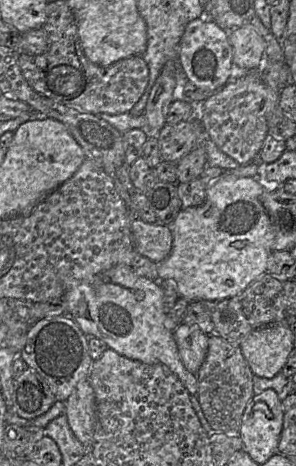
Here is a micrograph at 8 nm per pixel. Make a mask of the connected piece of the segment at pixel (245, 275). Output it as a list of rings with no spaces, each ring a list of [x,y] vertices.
[[[225,175],[211,179],[207,184],[204,204],[182,209],[172,223],[173,246],[169,256],[158,266],[160,280],[175,280],[179,297],[189,302],[221,301],[241,294],[265,274],[273,252],[274,230],[260,202],[264,191],[264,187],[253,177]]]

